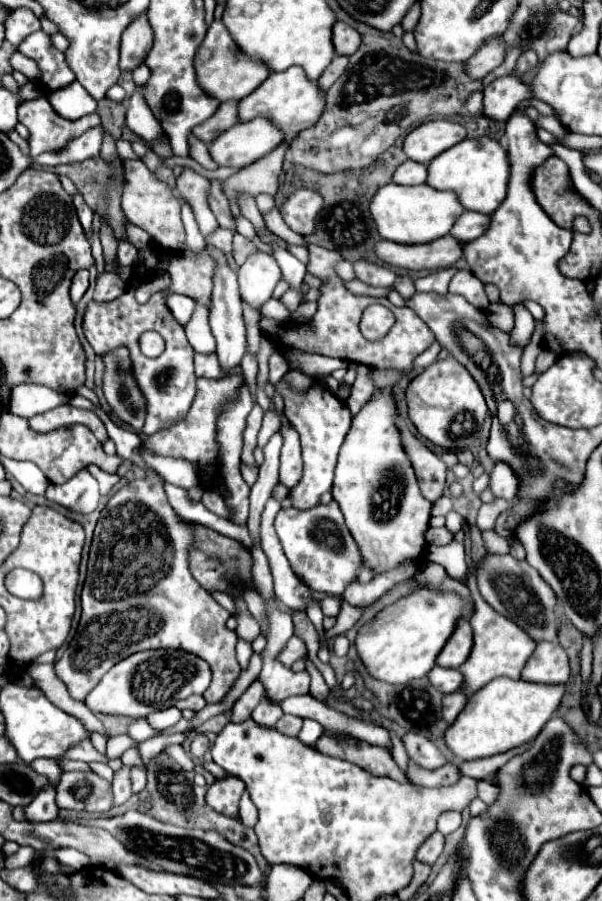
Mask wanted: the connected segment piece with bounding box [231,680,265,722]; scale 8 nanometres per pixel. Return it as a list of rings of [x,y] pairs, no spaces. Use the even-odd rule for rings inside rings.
[[[255,680],[255,682],[245,690],[245,694],[235,702],[231,720],[233,720],[233,722],[243,722],[243,720],[247,720],[247,718],[251,716],[251,710],[253,710],[253,708],[259,704],[259,700],[263,698],[263,694],[265,694],[263,684],[261,684],[259,680]]]

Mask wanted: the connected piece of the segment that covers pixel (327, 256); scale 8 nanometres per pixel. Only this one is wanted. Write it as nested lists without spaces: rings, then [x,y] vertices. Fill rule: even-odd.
[[[309,244],[307,250],[309,253],[307,270],[313,276],[317,276],[319,280],[323,280],[323,284],[319,288],[319,310],[313,316],[315,332],[307,334],[305,330],[301,330],[295,324],[279,324],[275,320],[267,320],[267,318],[261,316],[261,320],[259,320],[261,332],[267,334],[279,348],[295,346],[295,348],[301,348],[301,350],[307,350],[307,352],[333,356],[333,358],[343,358],[343,360],[350,360],[348,362],[363,364],[369,368],[409,370],[413,360],[435,342],[435,336],[431,334],[431,330],[427,330],[427,324],[409,306],[397,308],[387,298],[357,296],[357,294],[349,292],[345,288],[345,282],[335,272],[335,266],[343,260],[343,256],[337,250],[327,250],[325,248],[323,250],[322,247],[313,244]],[[371,304],[383,304],[395,314],[395,326],[385,334],[383,340],[377,340],[377,342],[365,340],[359,332],[361,314]]]

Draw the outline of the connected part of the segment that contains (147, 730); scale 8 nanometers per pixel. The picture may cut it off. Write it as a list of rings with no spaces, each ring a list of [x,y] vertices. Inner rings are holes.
[[[147,718],[133,720],[133,722],[129,724],[129,730],[127,730],[127,736],[133,738],[135,742],[141,742],[141,740],[153,738],[153,736],[157,736],[157,734],[159,734],[159,730],[155,730],[155,728],[147,722]]]

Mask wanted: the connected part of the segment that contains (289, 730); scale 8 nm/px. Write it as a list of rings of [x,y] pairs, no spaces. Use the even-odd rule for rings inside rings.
[[[285,714],[283,718],[279,718],[279,722],[277,722],[275,728],[281,730],[283,734],[287,734],[287,736],[297,736],[297,732],[301,730],[301,724],[303,724],[301,718],[295,718],[291,714]]]

